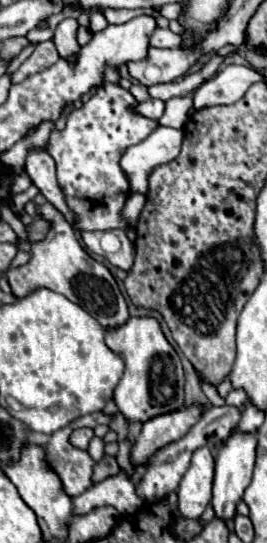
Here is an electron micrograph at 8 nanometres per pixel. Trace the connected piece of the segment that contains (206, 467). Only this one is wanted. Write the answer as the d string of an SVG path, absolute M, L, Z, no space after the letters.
M209 446L195 450L187 474L177 488L179 512L185 518L199 518L211 502L213 484L213 454Z

